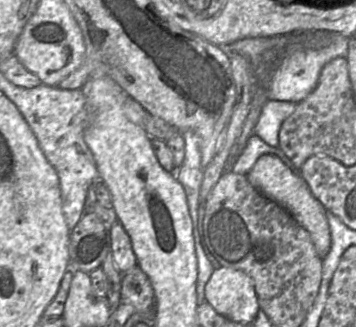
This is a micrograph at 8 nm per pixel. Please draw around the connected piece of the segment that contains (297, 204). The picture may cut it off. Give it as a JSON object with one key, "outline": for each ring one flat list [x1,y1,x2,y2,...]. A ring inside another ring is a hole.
{"outline":[[274,154,261,155,245,176,254,188,284,207,308,231,319,257,323,259,331,247,326,209,312,194,306,181]]}

